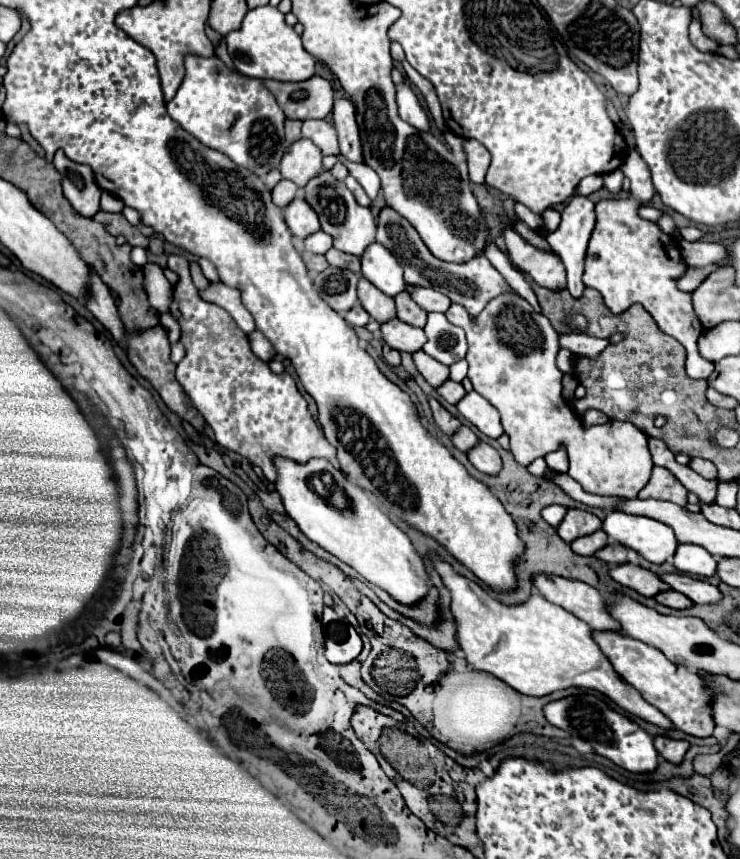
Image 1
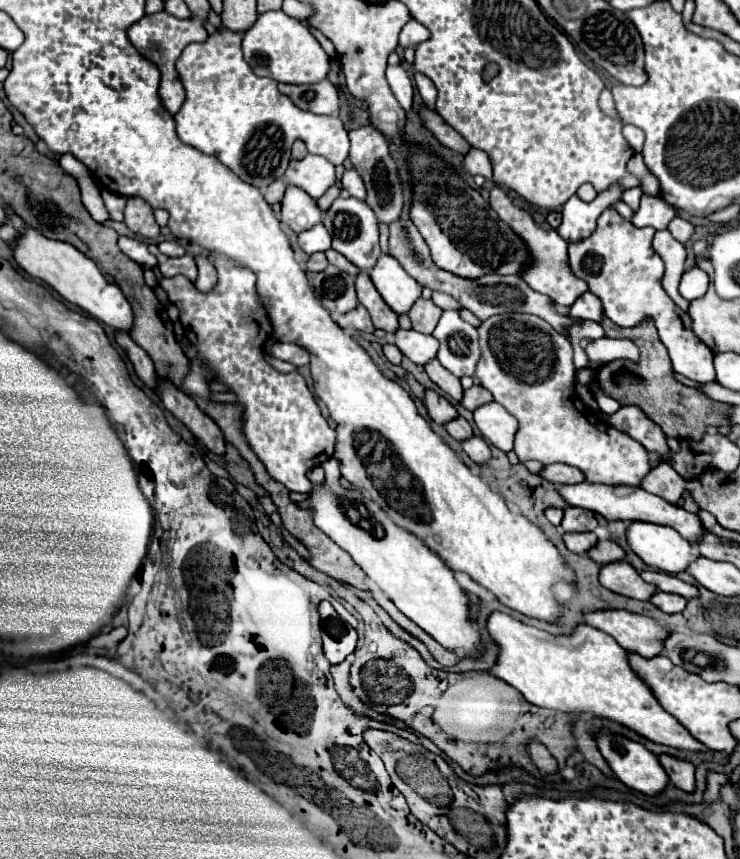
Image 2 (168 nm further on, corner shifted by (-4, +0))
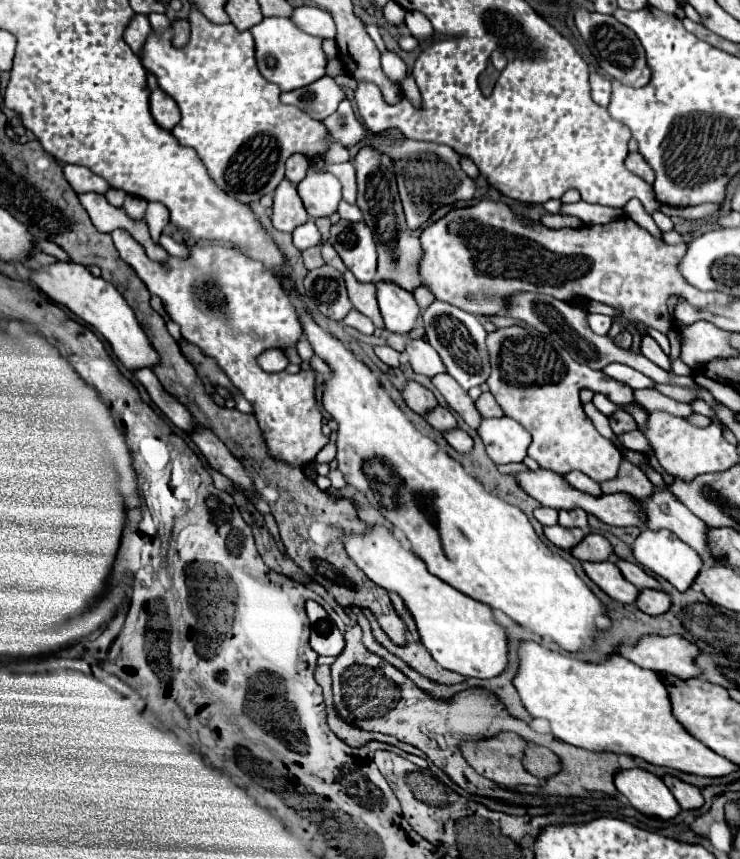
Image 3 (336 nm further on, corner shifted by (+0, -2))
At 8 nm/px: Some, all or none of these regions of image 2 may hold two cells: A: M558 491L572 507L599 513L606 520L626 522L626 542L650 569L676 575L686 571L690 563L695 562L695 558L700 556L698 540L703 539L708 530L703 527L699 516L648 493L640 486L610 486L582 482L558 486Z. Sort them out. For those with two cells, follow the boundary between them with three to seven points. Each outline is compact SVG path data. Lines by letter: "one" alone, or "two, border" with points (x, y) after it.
A: two, border (626, 522), (628, 520), (642, 520), (671, 526), (696, 547)

